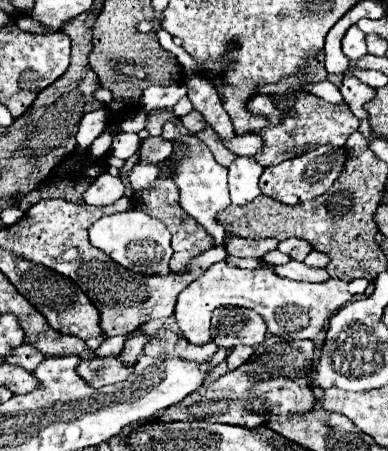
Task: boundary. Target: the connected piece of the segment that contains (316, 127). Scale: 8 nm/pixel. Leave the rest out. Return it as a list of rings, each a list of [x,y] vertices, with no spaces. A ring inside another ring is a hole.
[[[294,92],[296,94],[296,102],[294,102],[294,118],[284,118],[280,112],[274,112],[274,102],[268,94],[256,94],[256,98],[252,98],[248,102],[248,110],[252,114],[262,114],[268,116],[268,120],[272,120],[272,124],[268,124],[268,128],[264,128],[264,132],[256,132],[262,140],[264,140],[264,148],[256,154],[256,160],[262,166],[274,166],[280,164],[284,160],[290,160],[294,156],[300,156],[320,144],[328,144],[328,146],[344,146],[348,136],[352,132],[358,130],[360,120],[350,112],[350,108],[340,102],[340,104],[330,104],[324,102],[322,98],[316,98],[308,92]]]

